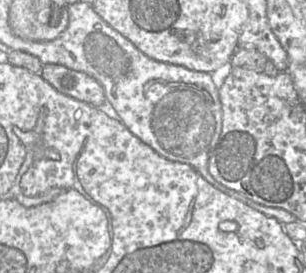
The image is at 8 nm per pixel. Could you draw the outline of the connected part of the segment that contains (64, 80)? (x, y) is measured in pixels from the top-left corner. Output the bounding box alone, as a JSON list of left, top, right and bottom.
[40,64,107,108]

